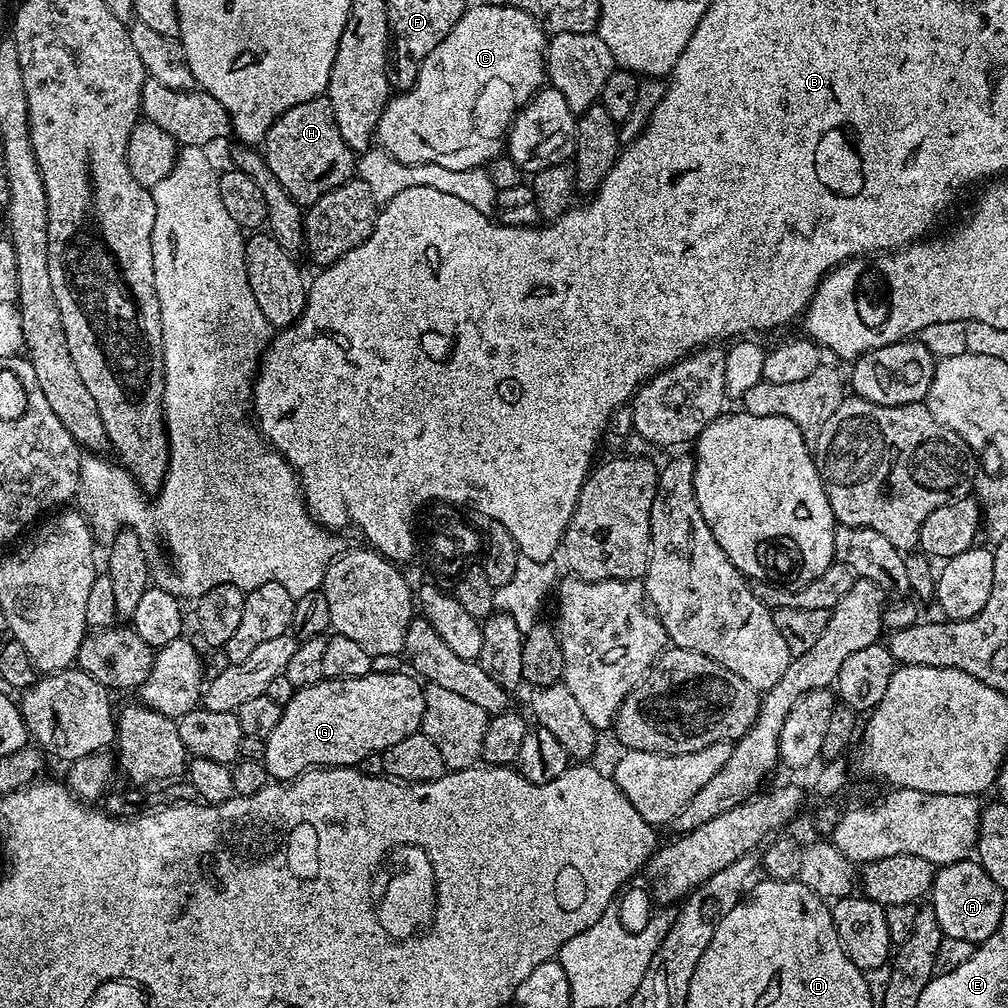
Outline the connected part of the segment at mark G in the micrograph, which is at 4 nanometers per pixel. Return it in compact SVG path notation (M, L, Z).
M373 670L362 677L323 679L314 686L298 688L294 698L283 705L278 726L263 741L262 763L273 781L287 782L301 776L310 768L350 768L363 765L367 756L382 754L402 738L410 738L421 731L424 723L424 688L415 675L403 676L400 672Z

